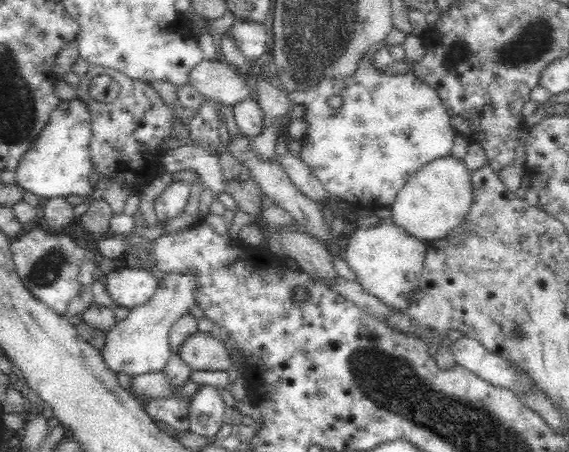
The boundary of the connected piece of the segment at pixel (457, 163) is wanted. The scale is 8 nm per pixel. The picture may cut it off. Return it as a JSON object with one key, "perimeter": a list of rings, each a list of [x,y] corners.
{"perimeter":[[[445,156],[422,166],[408,178],[390,204],[390,222],[409,237],[427,241],[439,240],[455,229],[466,217],[473,200],[470,172],[463,160]]]}

